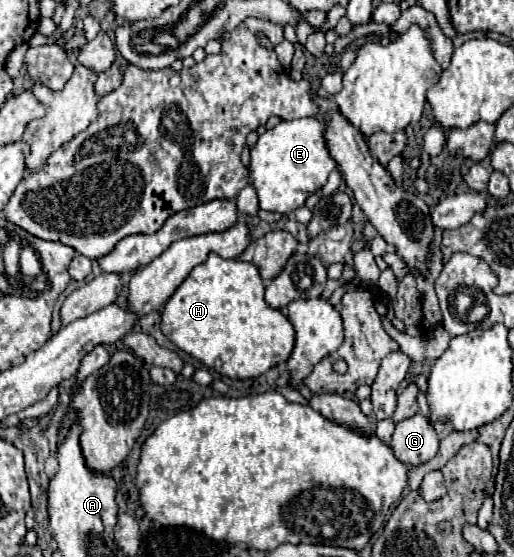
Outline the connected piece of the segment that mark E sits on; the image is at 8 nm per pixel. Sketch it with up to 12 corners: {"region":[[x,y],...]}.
{"region":[[318,118],[280,122],[250,150],[262,210],[290,214],[336,160]]}

